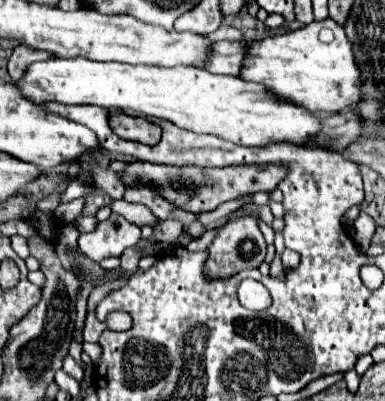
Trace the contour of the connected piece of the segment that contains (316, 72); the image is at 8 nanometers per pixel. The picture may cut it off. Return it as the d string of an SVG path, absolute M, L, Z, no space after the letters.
M331 18L253 42L245 56L241 78L265 84L281 98L295 102L309 112L341 112L355 108L361 100L361 74L353 56L353 46L347 40L345 30Z

